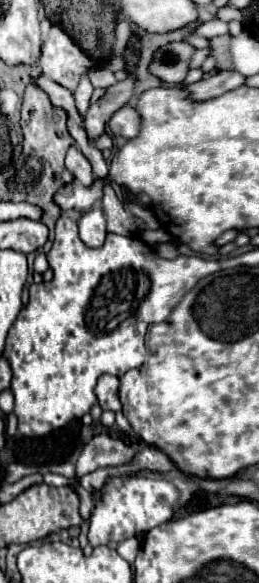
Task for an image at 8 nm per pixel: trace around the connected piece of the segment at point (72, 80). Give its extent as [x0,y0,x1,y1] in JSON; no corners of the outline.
[39,24,99,92]

